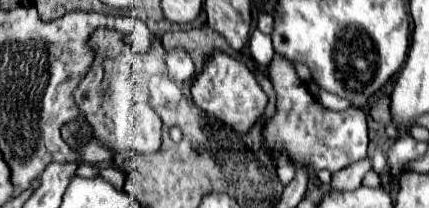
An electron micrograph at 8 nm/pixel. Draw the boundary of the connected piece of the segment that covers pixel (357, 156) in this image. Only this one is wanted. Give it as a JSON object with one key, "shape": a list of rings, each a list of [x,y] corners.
{"shape":[[[274,54],[268,64],[268,78],[276,92],[276,112],[262,126],[262,144],[274,162],[280,162],[282,158],[296,166],[308,162],[308,174],[320,170],[330,170],[334,174],[344,166],[366,158],[368,128],[366,114],[360,108],[350,106],[344,112],[324,108],[300,80],[294,64],[280,54]]]}

